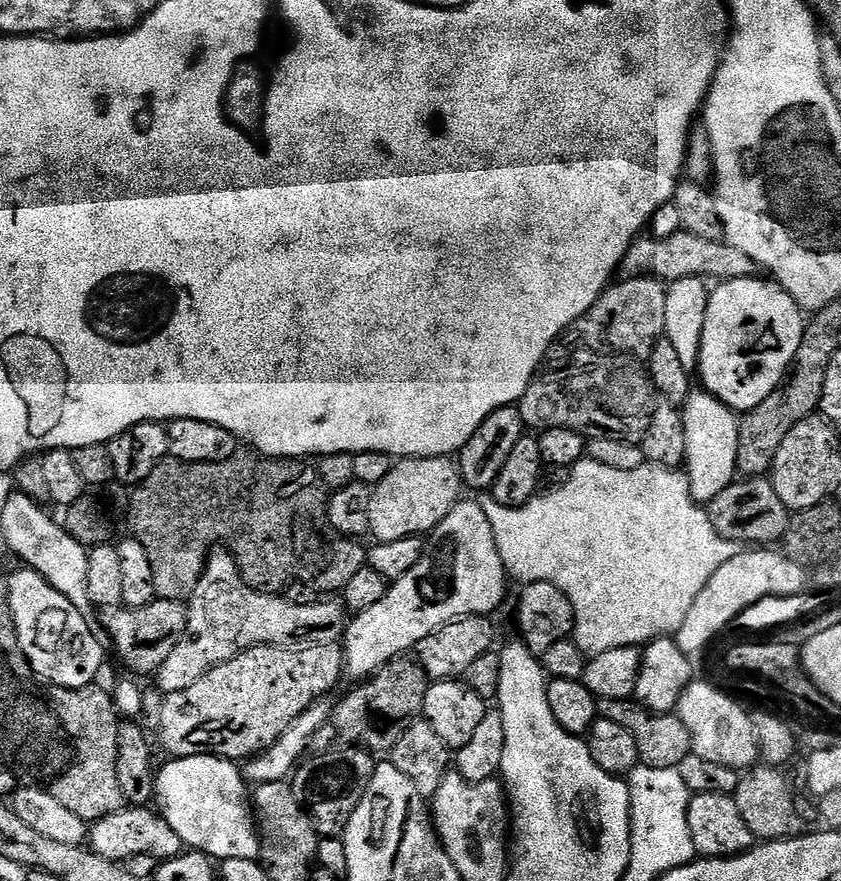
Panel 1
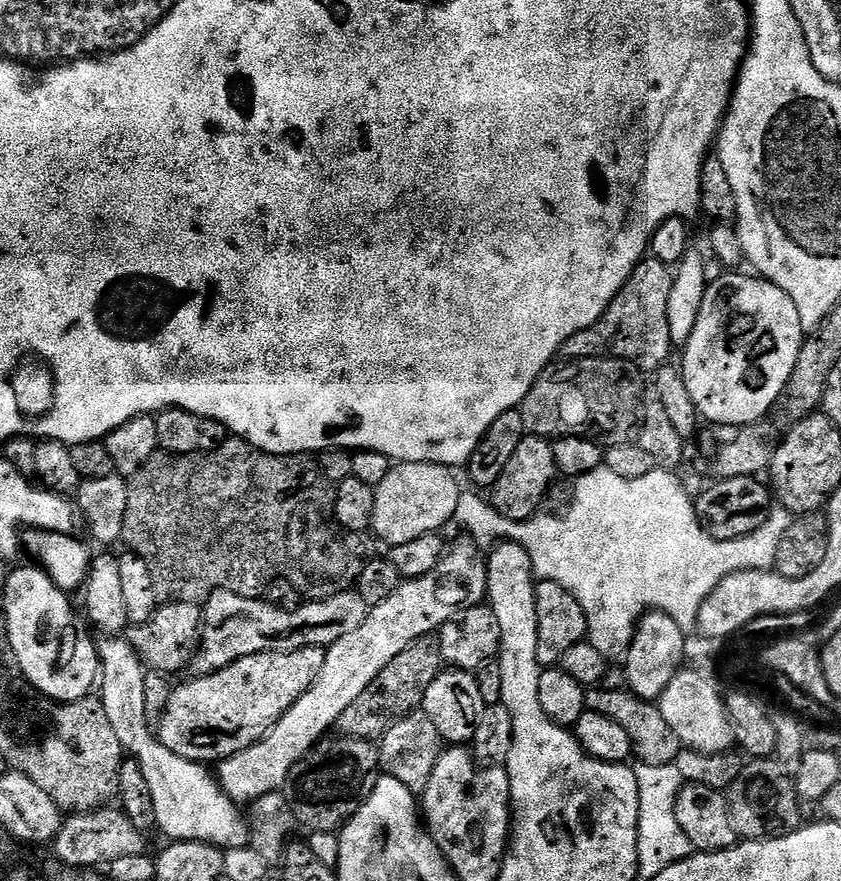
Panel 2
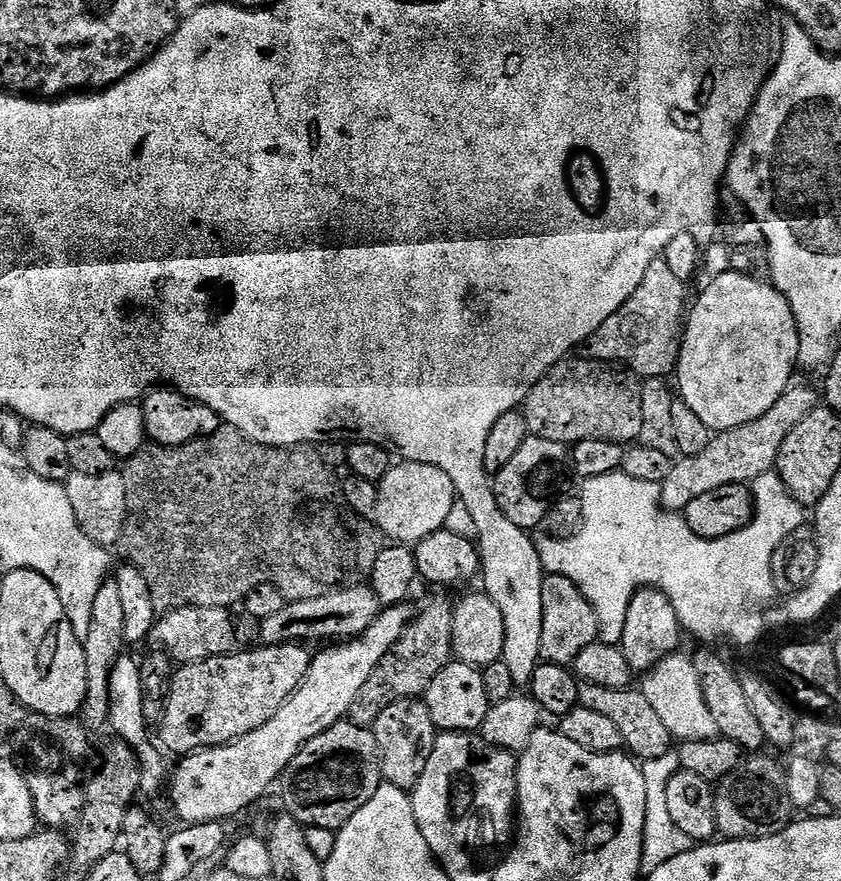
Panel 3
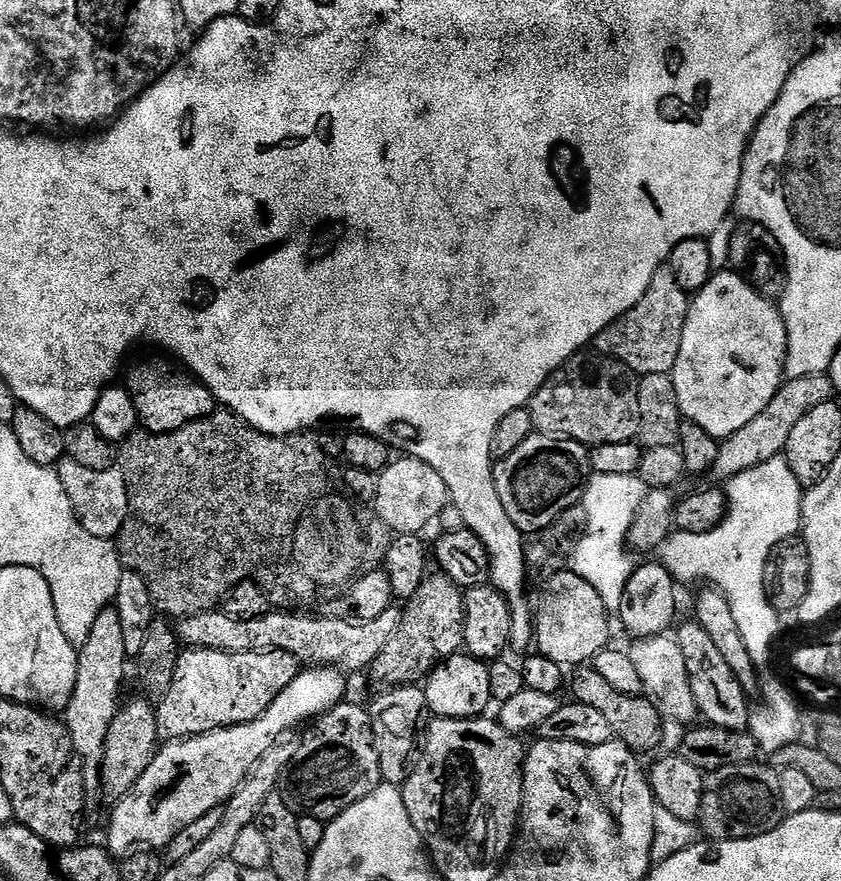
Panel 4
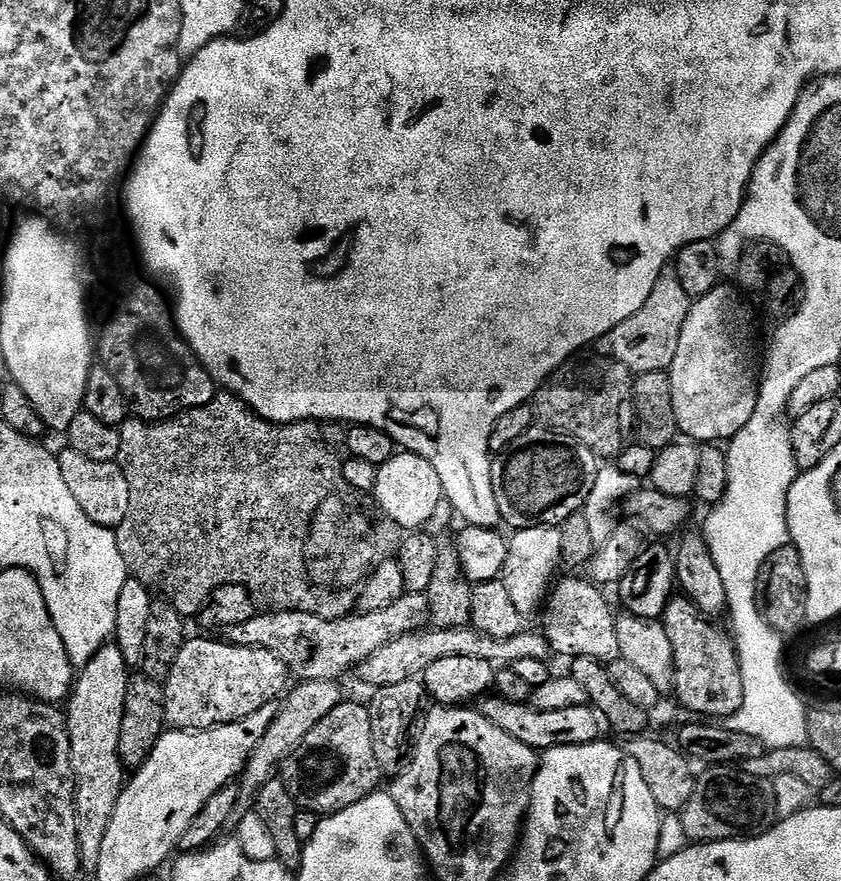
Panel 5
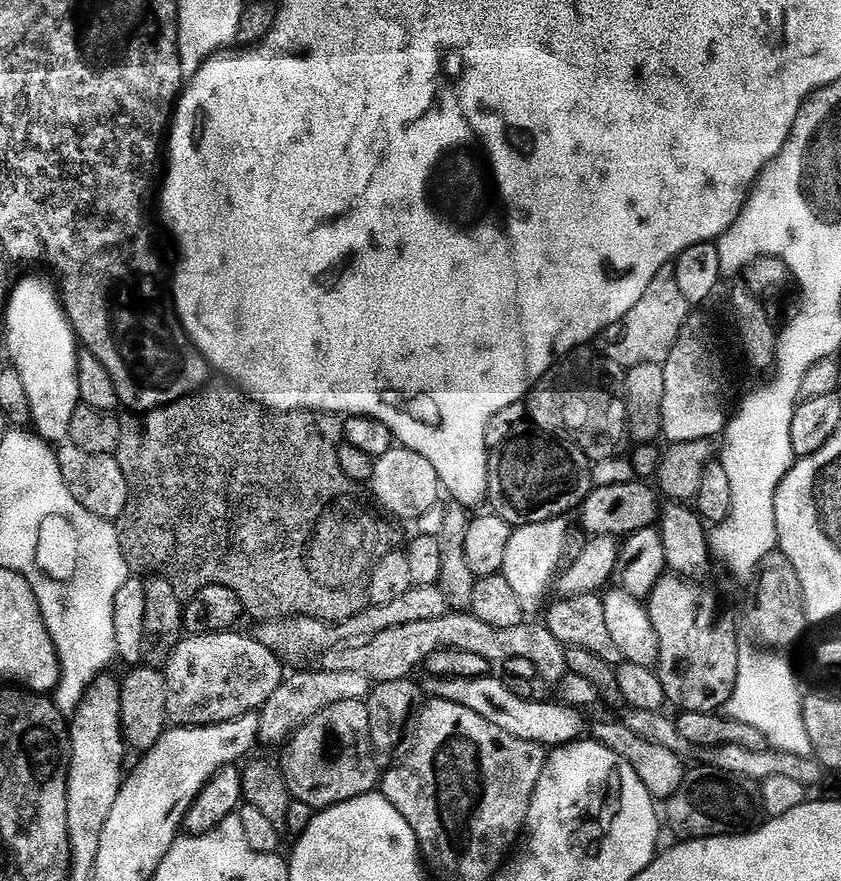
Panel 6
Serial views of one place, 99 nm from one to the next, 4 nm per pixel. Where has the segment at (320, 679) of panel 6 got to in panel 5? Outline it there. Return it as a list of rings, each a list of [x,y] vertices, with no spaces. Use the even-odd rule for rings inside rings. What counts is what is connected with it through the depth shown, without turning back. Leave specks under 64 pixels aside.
[[[301,680],[295,686],[289,687],[279,701],[274,722],[270,722],[262,742],[258,742],[254,754],[250,754],[248,765],[238,777],[241,801],[255,801],[256,791],[277,775],[281,765],[296,753],[298,746],[302,746],[302,738],[306,738],[306,734],[310,734],[310,730],[314,730],[314,726],[318,726],[318,722],[322,722],[322,718],[326,718],[326,714],[345,699],[343,690],[339,688],[341,685],[334,680]]]

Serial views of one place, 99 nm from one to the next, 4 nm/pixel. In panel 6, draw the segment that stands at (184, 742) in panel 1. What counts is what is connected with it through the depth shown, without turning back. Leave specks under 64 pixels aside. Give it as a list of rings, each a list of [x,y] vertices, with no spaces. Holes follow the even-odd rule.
[[[239,630],[220,633],[206,633],[204,636],[189,635],[170,654],[166,667],[168,689],[166,690],[166,710],[168,719],[177,728],[202,728],[208,724],[230,722],[234,718],[260,709],[278,690],[286,672],[280,669],[281,661],[276,653],[260,644],[259,639],[243,636]]]

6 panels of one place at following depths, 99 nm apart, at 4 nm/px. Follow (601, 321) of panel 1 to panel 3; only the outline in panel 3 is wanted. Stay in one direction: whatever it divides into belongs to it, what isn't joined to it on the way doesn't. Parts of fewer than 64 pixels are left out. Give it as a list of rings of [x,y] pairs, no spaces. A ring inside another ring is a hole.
[[[663,258],[650,262],[638,290],[634,290],[624,305],[610,314],[610,318],[594,330],[592,337],[584,341],[582,348],[588,351],[585,352],[587,359],[606,360],[630,368],[641,378],[671,377],[680,357],[680,341],[689,303],[688,292],[684,288],[687,288],[686,281],[675,276]]]

